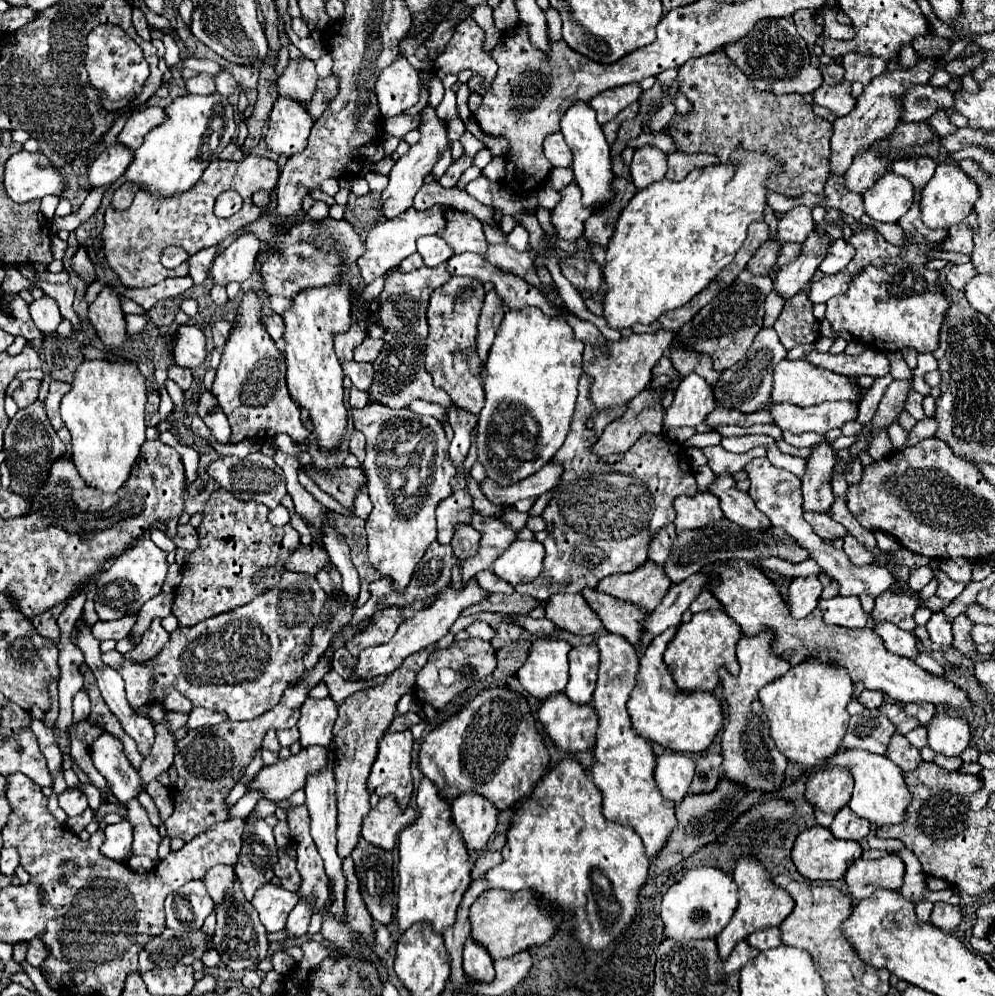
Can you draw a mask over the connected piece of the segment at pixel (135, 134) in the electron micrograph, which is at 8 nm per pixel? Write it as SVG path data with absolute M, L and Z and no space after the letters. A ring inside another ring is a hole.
M141 107L137 113L133 113L121 133L117 135L117 143L127 147L129 151L135 151L139 143L143 143L143 135L155 127L155 123L163 121L163 107Z

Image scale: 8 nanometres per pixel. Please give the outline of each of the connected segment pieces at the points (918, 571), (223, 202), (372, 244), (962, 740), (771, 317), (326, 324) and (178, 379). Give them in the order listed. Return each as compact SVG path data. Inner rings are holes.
M911 567L909 569L909 581L907 581L907 585L911 589L915 589L915 591L921 591L929 583L931 575L933 575L933 571L929 567Z
M223 191L215 201L215 215L217 217L231 217L241 209L243 201L239 199L239 193L235 191Z
M435 205L427 211L417 211L411 207L411 211L407 211L407 215L399 215L399 219L387 219L387 221L379 221L371 227L371 231L367 233L365 239L365 253L357 259L359 265L359 273L367 283L371 283L373 279L385 275L387 271L399 267L399 263L409 257L411 253L417 251L415 241L423 235L435 235L443 229L443 207Z
M947 711L937 713L929 725L929 747L935 753L945 753L947 757L961 755L961 751L969 745L971 727L963 717L953 717Z
M771 291L765 301L765 327L773 327L781 309L783 309L783 299L775 291Z
M343 279L319 287L305 289L291 299L291 307L283 313L285 321L285 363L287 363L287 387L291 399L309 411L309 417L315 425L319 443L323 449L331 451L345 435L347 427L347 411L343 405L343 369L333 351L333 335L339 331L347 331L351 325L351 289Z
M173 365L169 367L169 379L173 379L183 391L187 391L193 383L193 377L191 377L191 371L185 369L185 367L179 367L179 365Z

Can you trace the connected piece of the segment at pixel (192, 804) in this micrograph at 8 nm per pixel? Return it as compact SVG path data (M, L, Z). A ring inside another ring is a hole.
M321 657L319 663L313 667L313 671L307 671L295 687L289 687L283 693L283 699L267 713L259 715L251 721L225 721L213 727L203 729L191 729L179 743L175 751L175 769L179 773L179 779L173 785L173 803L175 811L165 821L167 835L179 837L185 843L197 837L199 833L207 831L209 827L227 821L229 819L229 805L227 795L233 789L233 785L243 777L245 767L253 759L255 751L261 747L261 739L265 737L267 729L285 729L293 727L299 721L299 709L305 703L309 691L321 681L321 677L331 669L331 661L327 657Z

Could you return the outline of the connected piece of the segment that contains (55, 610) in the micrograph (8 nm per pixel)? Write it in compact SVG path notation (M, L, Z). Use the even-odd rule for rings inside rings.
M59 603L59 607L51 607L51 611L47 611L47 613L39 615L39 617L31 619L33 627L37 629L37 633L39 633L41 637L47 637L47 639L51 639L53 643L57 643L57 641L59 641L57 617L59 617L59 613L61 613L63 609L65 609L65 603Z

